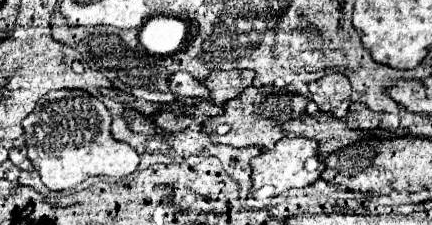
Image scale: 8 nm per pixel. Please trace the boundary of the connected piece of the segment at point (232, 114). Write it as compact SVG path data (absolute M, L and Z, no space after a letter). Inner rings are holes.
M267 85L267 87L247 87L239 97L227 101L223 105L225 113L219 117L213 117L201 125L205 133L209 133L211 143L223 143L231 147L261 147L271 149L285 133L281 125L285 121L297 119L305 113L307 99L289 91L281 91L279 87Z

